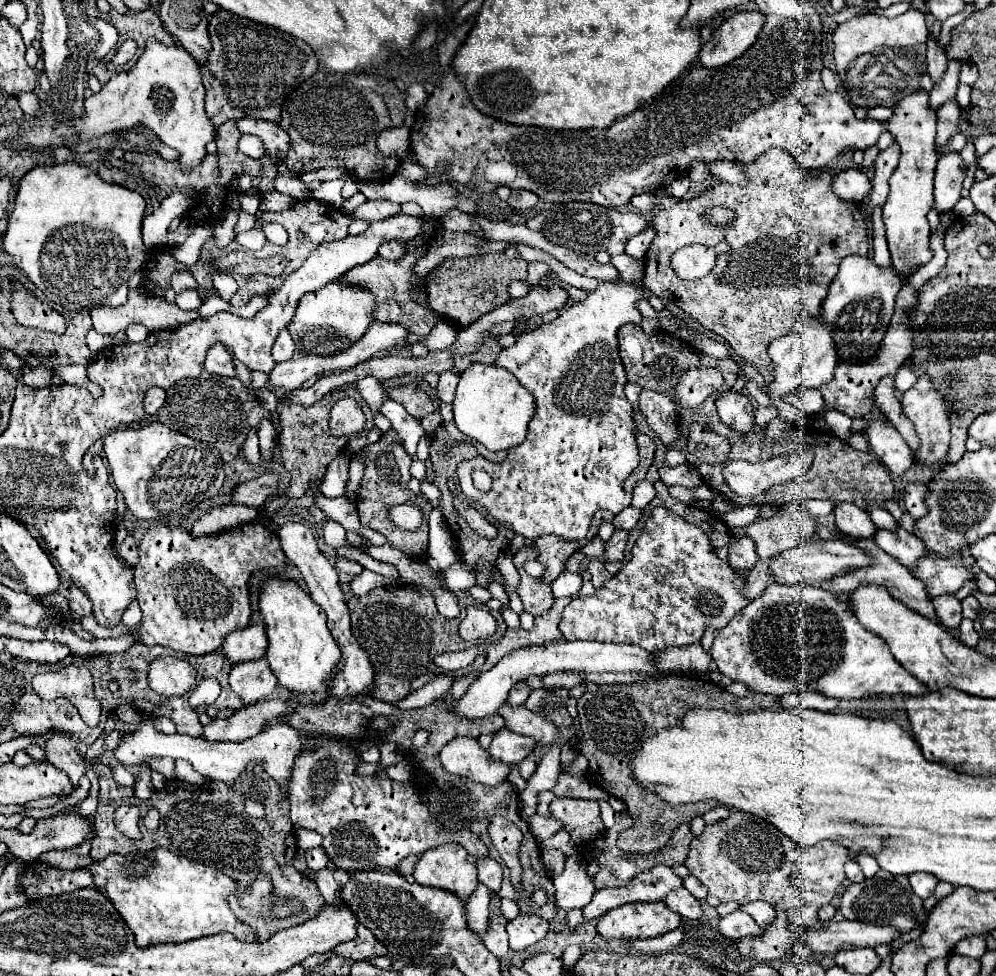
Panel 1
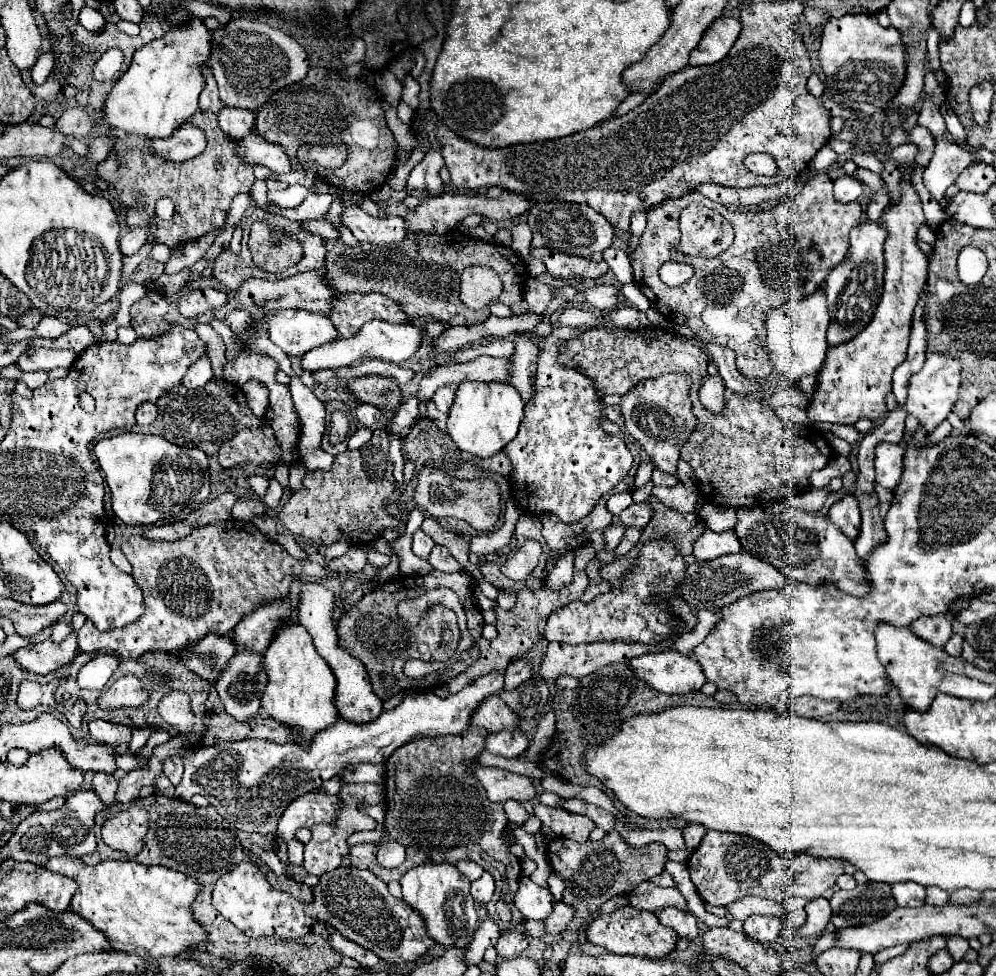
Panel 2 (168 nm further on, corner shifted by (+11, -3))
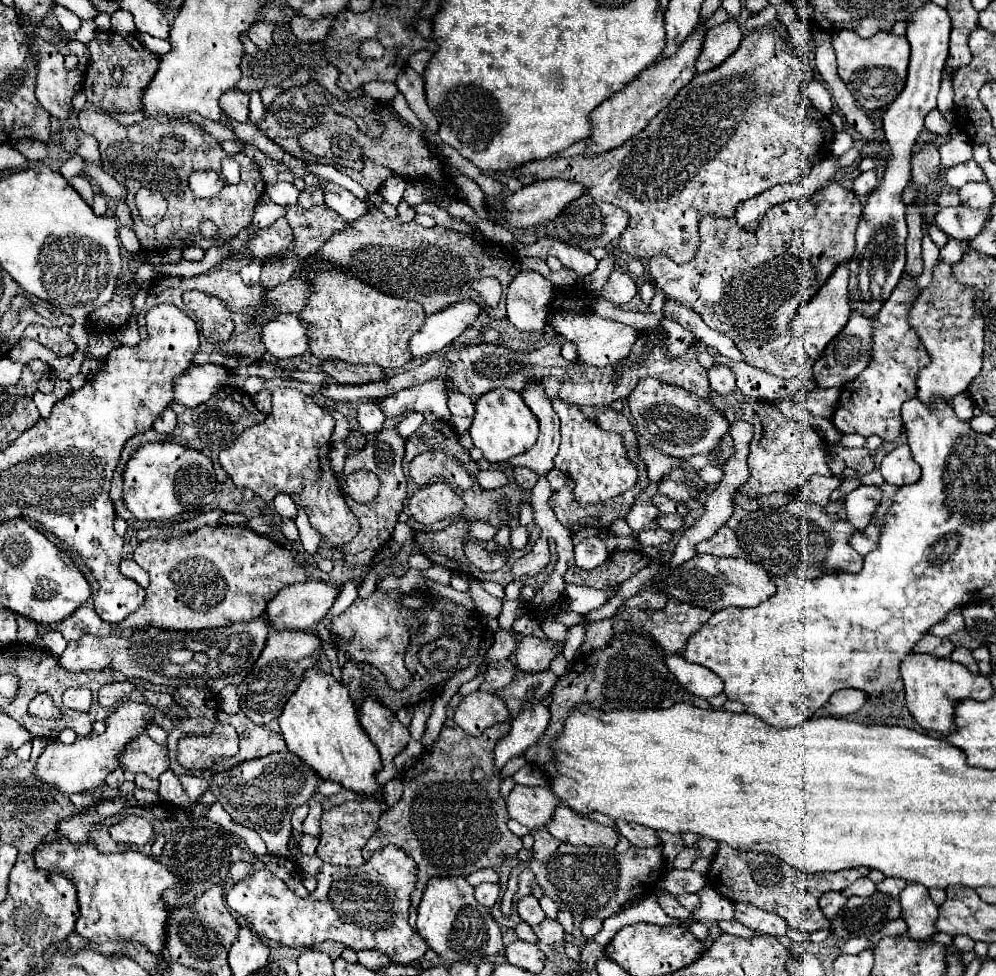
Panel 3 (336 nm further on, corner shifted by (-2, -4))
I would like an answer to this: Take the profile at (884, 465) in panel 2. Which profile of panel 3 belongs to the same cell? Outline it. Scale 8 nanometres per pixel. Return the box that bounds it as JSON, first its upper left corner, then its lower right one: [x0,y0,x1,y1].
[881,445,921,487]

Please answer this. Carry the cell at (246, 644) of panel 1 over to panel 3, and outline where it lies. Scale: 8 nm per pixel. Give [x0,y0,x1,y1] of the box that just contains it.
[267,579,339,631]

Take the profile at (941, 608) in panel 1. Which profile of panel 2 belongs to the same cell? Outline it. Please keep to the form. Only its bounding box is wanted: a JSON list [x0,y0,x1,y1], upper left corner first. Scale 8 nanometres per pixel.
[910,616,952,648]

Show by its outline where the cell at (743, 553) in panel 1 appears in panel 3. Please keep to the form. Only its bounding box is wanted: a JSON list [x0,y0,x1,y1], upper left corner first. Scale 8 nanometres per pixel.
[697,527,743,557]

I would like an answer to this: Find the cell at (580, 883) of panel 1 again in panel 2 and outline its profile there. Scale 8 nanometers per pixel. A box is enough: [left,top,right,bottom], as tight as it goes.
[512,878,554,920]

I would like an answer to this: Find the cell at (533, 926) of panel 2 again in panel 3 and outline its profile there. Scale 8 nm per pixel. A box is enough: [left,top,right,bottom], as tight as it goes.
[515,922,538,943]

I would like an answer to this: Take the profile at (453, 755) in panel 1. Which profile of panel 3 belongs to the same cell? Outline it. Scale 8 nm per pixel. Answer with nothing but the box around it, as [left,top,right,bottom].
[507,785,557,829]

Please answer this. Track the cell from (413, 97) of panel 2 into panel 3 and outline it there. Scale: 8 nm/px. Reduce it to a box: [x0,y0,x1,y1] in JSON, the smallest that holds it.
[395,67,439,131]

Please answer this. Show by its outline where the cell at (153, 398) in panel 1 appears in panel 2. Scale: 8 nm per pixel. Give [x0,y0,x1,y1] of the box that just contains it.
[136,402,158,426]

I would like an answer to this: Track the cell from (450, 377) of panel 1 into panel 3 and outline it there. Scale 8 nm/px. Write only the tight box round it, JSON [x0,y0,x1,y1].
[449,391,475,417]

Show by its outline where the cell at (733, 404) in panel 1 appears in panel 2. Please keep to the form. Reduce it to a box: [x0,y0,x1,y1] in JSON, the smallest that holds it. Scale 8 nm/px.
[698,374,726,414]

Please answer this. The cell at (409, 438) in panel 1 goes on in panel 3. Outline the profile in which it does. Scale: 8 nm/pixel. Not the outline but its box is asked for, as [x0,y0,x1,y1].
[357,401,385,433]

